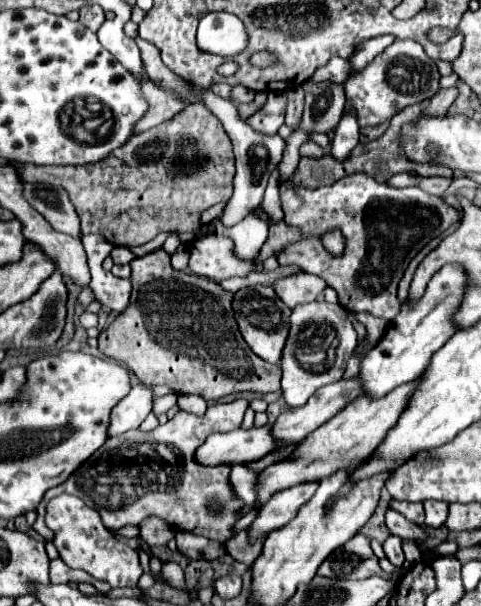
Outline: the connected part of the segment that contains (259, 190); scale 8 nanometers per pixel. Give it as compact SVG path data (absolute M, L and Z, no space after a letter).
M199 89L199 93L203 93L201 97L203 97L205 107L223 123L223 127L225 127L231 143L233 143L233 151L235 151L235 179L233 179L235 191L233 191L233 197L229 199L229 205L227 205L225 213L221 215L221 223L231 227L231 225L239 223L243 217L247 217L249 211L255 209L255 205L261 203L265 187L267 187L267 179L283 159L285 141L279 135L263 137L263 135L255 133L243 119L239 119L237 107L231 101L225 101L225 99L217 97L209 89Z

